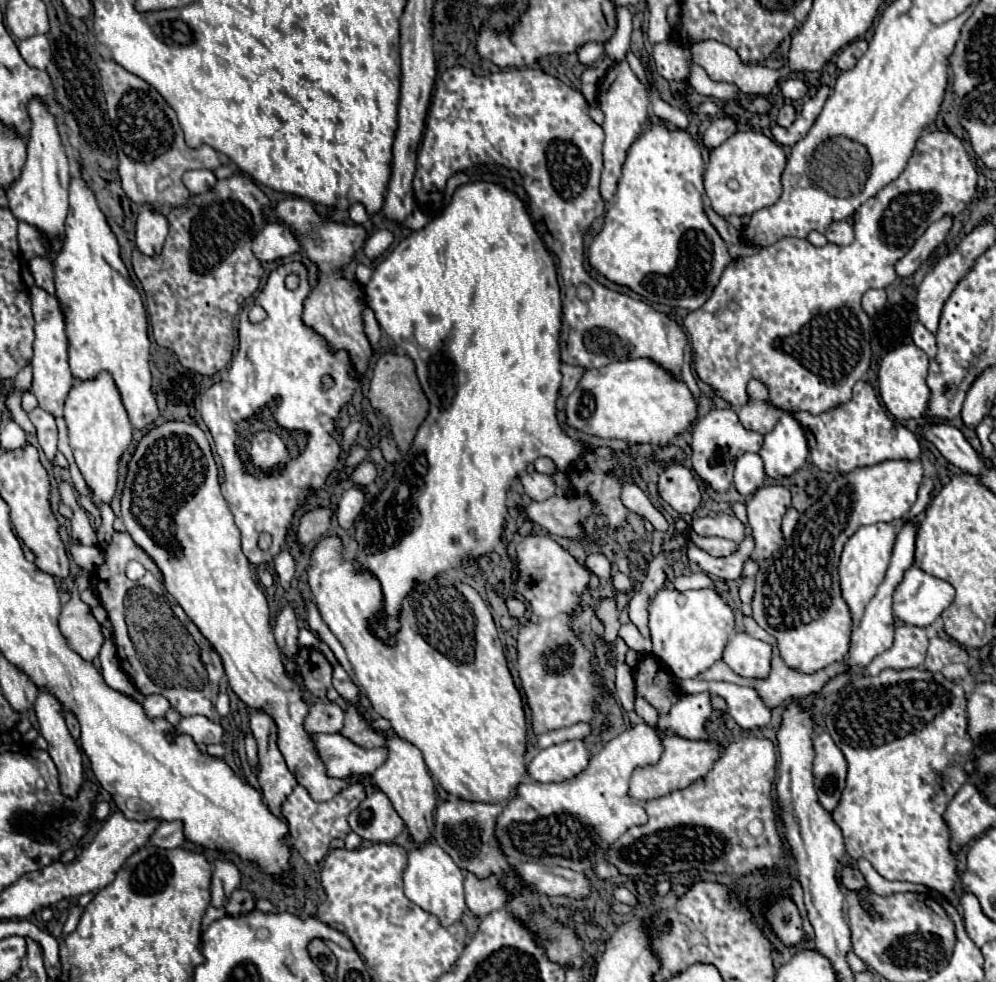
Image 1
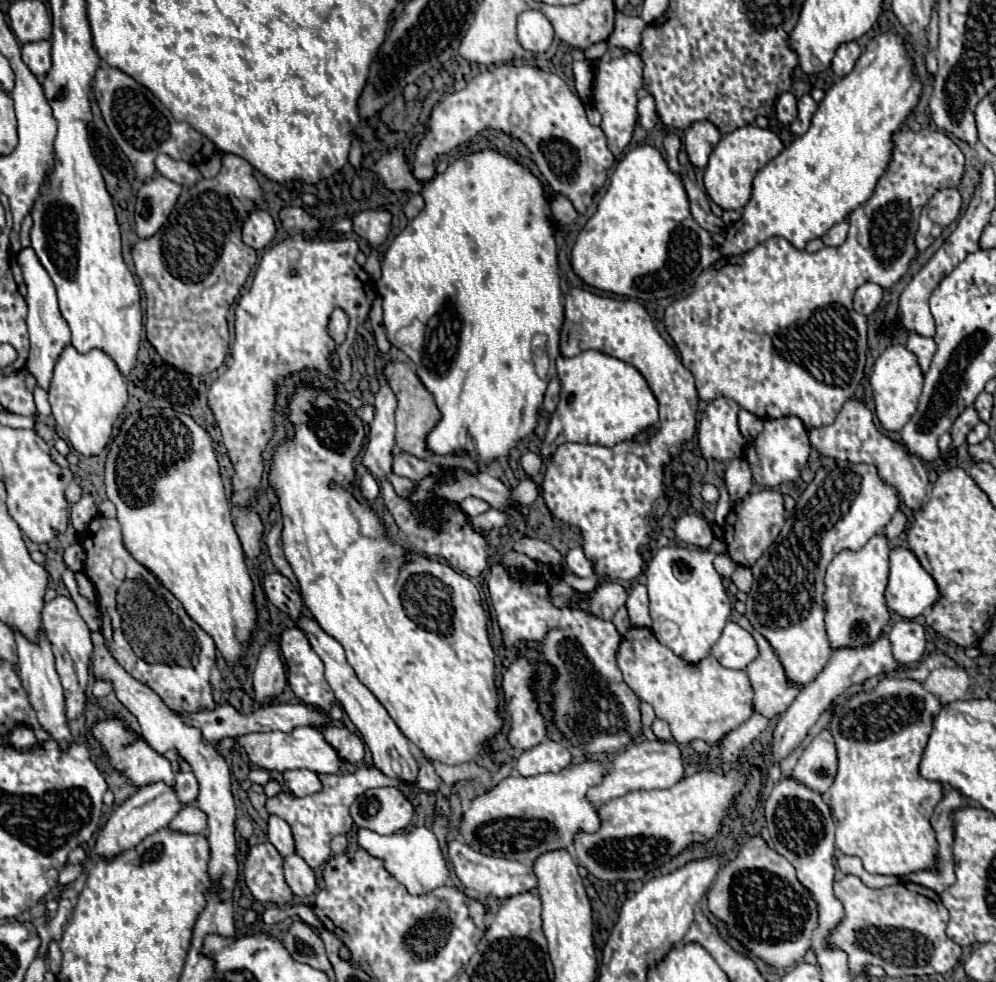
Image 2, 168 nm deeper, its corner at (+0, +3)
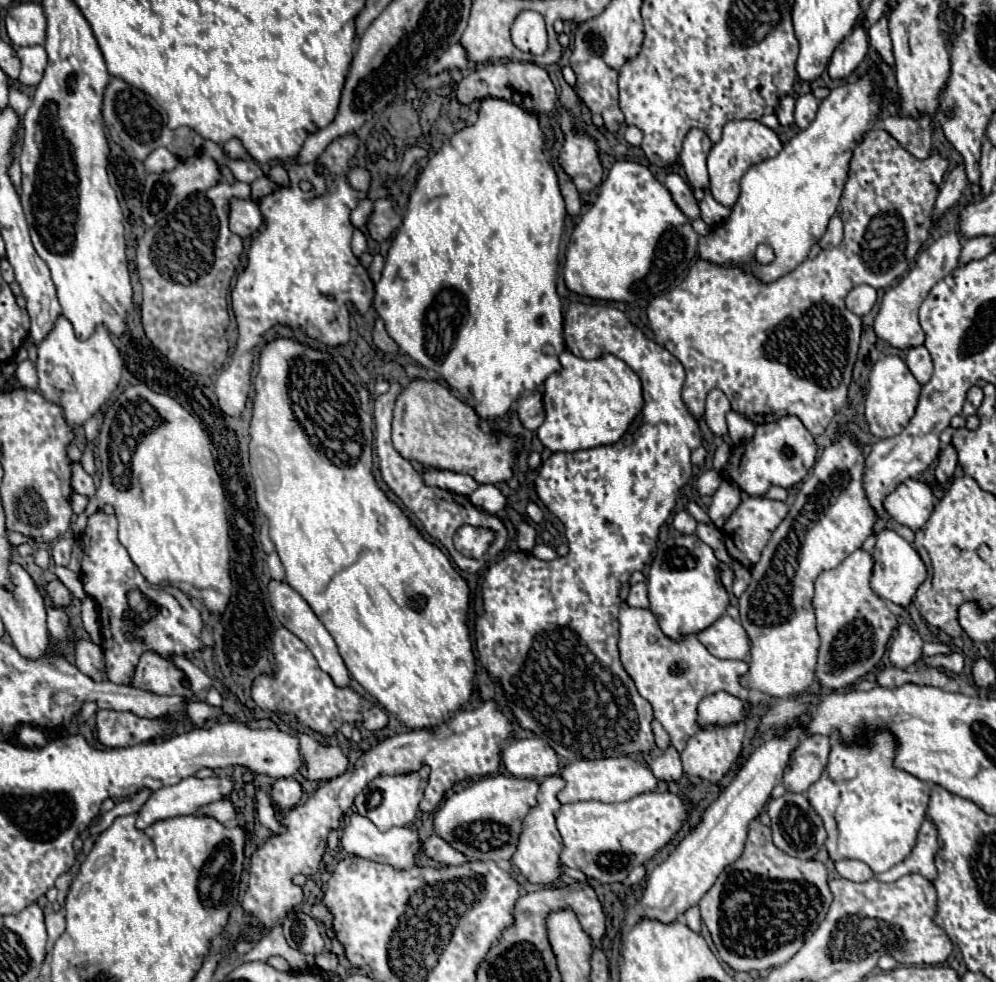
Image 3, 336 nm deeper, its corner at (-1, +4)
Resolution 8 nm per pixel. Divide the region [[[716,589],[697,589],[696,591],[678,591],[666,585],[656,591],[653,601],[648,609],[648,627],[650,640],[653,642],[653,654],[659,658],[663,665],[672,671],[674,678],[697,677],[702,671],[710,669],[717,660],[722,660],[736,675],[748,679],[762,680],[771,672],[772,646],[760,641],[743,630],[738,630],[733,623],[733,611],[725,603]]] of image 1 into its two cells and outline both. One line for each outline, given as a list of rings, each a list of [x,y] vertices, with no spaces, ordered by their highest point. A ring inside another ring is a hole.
[[[666,585],[656,591],[648,609],[648,627],[653,642],[653,654],[672,671],[674,678],[697,677],[722,660],[729,638],[738,630],[733,623],[733,611],[716,589],[678,591]]]
[[[737,630],[726,644],[722,661],[736,675],[762,680],[771,672],[772,646]]]

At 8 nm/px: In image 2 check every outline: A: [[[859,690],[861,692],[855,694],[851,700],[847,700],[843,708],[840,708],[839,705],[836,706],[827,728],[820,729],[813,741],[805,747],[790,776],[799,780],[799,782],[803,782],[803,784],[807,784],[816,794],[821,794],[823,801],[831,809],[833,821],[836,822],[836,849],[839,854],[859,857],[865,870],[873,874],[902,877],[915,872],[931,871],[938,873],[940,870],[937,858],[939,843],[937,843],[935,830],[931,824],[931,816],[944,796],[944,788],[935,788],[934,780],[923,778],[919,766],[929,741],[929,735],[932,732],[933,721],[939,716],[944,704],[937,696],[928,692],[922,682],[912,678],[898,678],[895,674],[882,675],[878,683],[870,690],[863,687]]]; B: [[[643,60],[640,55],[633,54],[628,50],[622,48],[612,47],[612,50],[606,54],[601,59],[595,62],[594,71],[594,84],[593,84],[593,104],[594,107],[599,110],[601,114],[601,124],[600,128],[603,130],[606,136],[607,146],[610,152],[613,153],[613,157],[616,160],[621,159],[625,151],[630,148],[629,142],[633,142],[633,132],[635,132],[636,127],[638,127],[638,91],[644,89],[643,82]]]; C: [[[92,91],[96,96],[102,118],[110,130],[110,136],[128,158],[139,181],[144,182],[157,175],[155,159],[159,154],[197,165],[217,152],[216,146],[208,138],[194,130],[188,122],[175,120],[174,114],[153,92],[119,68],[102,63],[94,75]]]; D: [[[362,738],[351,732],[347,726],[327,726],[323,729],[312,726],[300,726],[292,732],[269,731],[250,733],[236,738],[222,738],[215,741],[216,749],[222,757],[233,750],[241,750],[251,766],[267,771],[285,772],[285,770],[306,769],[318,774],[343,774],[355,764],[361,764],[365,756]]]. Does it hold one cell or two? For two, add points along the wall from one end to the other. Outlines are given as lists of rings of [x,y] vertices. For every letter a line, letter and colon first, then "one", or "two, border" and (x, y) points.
A: two, border (827, 727), (834, 741), (837, 769), (830, 787), (821, 794)
B: one
C: one
D: two, border (322, 729), (324, 738), (351, 766)

